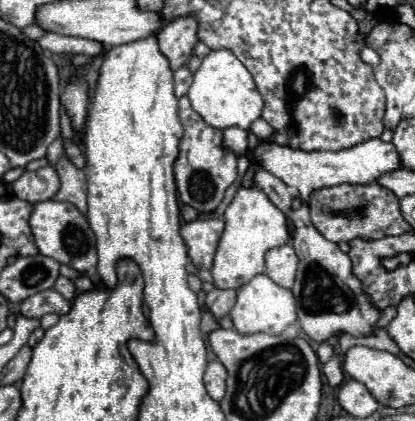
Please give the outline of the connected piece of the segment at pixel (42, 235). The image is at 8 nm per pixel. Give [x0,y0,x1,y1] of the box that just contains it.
[29,202,97,278]

